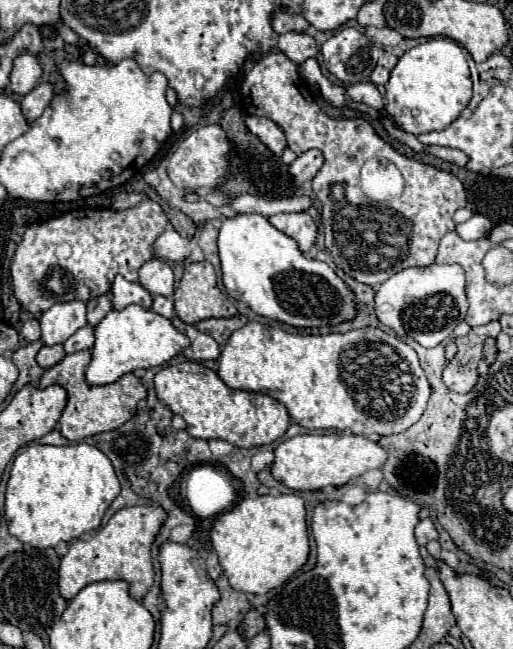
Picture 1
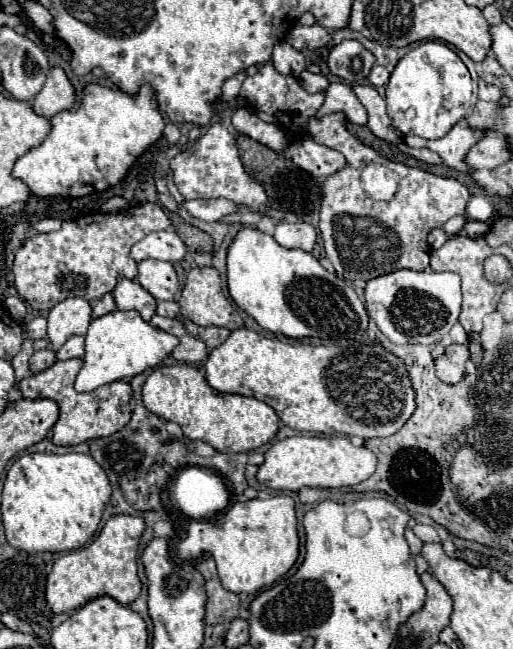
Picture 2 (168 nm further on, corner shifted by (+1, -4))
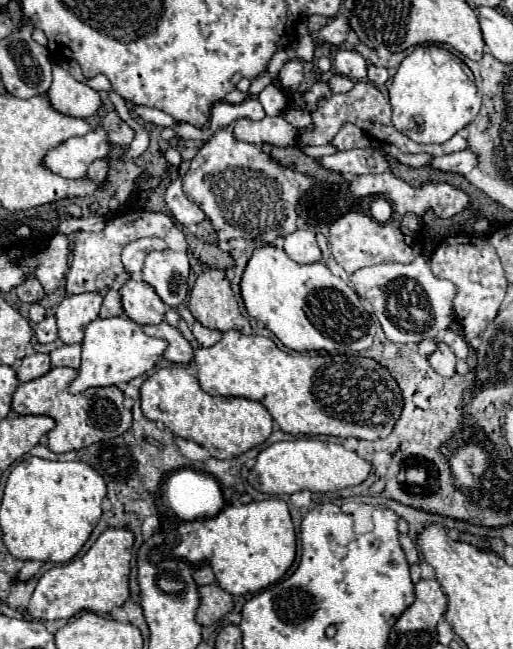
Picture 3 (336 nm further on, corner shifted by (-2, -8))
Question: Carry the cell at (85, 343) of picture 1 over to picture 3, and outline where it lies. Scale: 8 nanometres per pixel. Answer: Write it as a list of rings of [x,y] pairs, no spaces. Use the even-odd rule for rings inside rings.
[[[69,344],[61,346],[51,352],[51,364],[53,366],[69,366],[69,368],[79,368],[81,364],[81,344]]]

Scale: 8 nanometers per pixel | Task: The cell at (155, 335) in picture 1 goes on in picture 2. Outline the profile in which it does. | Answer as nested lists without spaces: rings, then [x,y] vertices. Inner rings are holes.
[[[114,310],[106,316],[94,318],[88,326],[84,366],[76,376],[74,388],[76,392],[92,392],[108,382],[142,374],[144,370],[158,366],[166,356],[170,356],[176,344],[176,336],[154,328],[150,322],[144,322],[136,310]]]

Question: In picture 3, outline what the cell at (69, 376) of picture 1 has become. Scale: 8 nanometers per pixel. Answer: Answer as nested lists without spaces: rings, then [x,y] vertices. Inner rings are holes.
[[[51,368],[45,376],[31,382],[21,382],[13,394],[13,412],[17,414],[45,414],[57,424],[49,432],[49,448],[57,454],[81,450],[95,442],[121,436],[131,426],[131,410],[123,406],[123,392],[117,386],[89,388],[79,394],[69,392],[69,384],[77,378],[73,368]]]

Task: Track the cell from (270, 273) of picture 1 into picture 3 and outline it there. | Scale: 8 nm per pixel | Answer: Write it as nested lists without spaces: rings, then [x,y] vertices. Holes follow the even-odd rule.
[[[273,244],[253,250],[241,278],[241,298],[249,316],[263,322],[287,348],[297,352],[359,352],[369,348],[375,338],[375,324],[349,282],[333,276],[321,262],[297,264]]]

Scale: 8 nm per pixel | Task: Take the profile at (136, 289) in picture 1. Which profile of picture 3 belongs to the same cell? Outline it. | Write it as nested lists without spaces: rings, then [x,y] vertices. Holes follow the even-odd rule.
[[[127,280],[127,284],[119,290],[119,294],[125,314],[141,326],[159,324],[163,320],[163,314],[167,312],[163,300],[147,282]]]

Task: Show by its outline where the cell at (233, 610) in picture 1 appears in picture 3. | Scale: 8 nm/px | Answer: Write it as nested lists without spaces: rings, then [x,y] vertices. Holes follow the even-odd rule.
[[[209,584],[199,588],[201,604],[197,610],[197,622],[201,626],[211,626],[223,620],[233,610],[233,596],[225,592],[219,584]]]

